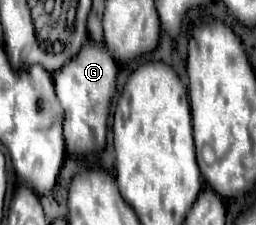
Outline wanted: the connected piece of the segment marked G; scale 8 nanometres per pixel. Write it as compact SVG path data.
M88 39L82 45L82 51L54 75L56 95L64 109L64 139L66 149L74 155L86 155L92 151L102 151L106 145L106 121L110 113L110 99L116 87L118 67L106 51L104 43Z

